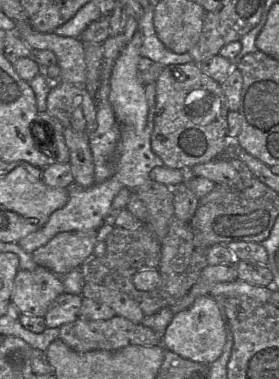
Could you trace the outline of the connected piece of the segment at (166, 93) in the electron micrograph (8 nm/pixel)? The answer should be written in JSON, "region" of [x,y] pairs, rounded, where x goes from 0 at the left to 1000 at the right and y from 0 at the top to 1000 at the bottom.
{"region":[[[681,164],[667,169],[613,169],[591,174],[556,214],[556,306],[548,346],[541,354],[541,391],[548,401],[581,420],[588,438],[645,449],[681,449],[706,433],[742,430],[789,414],[828,375],[817,364],[817,293],[821,288],[814,282],[810,256],[796,240],[792,224],[742,195],[724,190],[703,166]]]}

